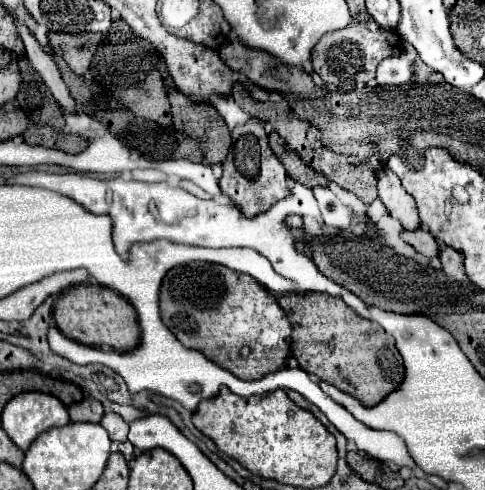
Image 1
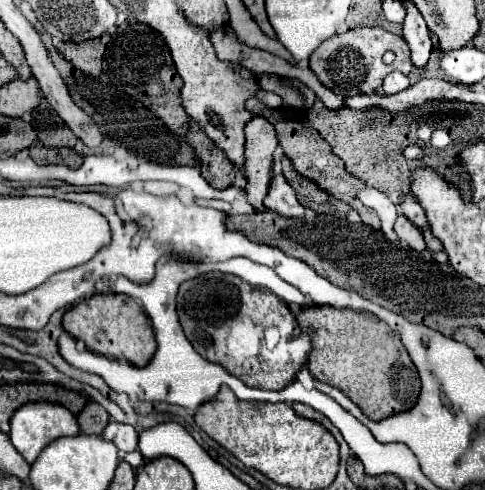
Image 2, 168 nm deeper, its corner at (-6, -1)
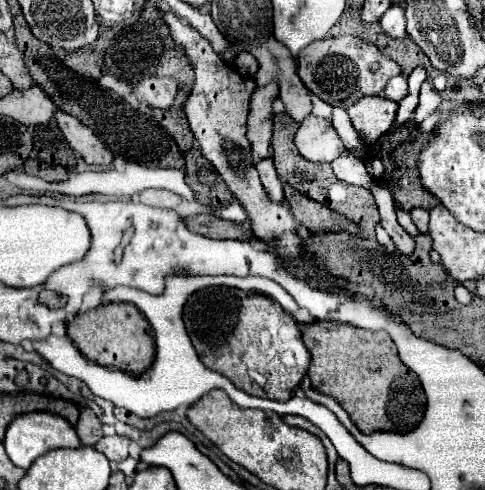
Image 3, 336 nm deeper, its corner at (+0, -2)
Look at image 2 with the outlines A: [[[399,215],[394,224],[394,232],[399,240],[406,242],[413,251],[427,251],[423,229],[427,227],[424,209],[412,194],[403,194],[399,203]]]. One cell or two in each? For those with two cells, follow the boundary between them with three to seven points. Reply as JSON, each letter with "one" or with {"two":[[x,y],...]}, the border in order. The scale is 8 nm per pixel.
{"A":{"two":[[400,214],[403,214],[422,229]]}}

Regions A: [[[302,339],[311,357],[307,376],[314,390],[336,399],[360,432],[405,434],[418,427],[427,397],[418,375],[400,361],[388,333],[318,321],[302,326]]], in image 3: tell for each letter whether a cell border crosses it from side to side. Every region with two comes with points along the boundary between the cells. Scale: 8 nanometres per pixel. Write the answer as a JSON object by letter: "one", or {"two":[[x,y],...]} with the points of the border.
{"A":"one"}

